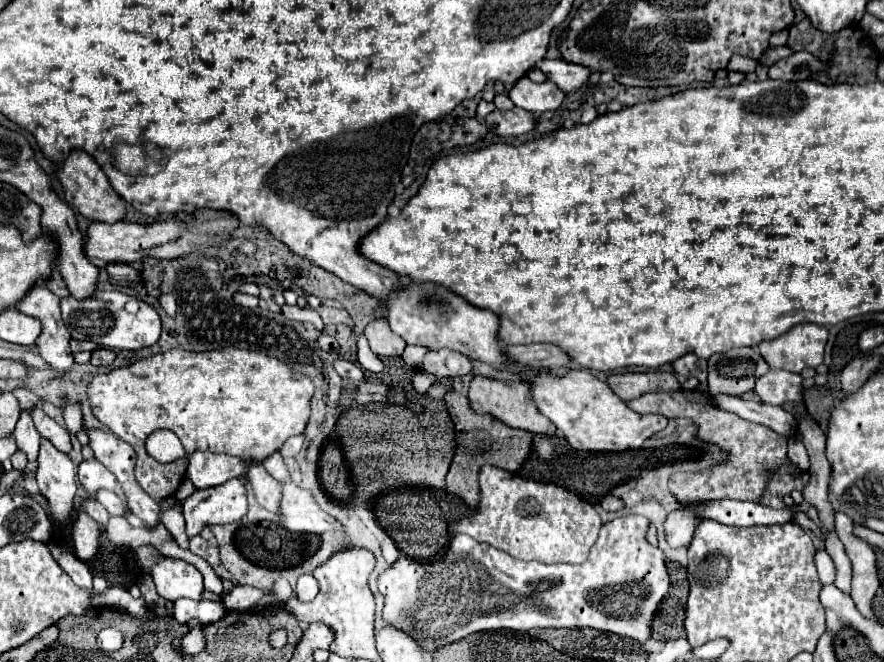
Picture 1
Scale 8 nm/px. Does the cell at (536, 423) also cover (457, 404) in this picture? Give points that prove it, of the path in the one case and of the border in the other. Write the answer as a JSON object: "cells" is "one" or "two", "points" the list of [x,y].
{"cells":"two","points":[[467,396],[471,409],[474,409],[476,412],[491,414],[500,422],[510,426],[510,428],[527,430],[535,435]]}

